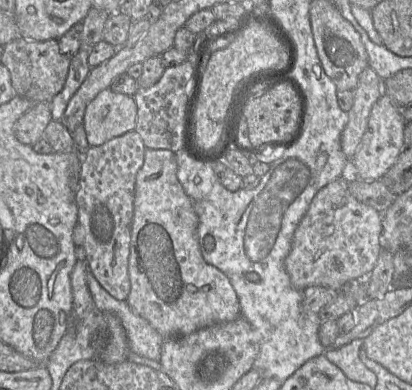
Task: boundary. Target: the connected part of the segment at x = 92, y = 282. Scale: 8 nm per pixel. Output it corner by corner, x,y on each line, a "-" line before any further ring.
87,270
87,282
95,307
102,313
111,313
119,318
126,332
130,351
139,356
160,361
164,338
150,323
135,313
127,300
111,296

